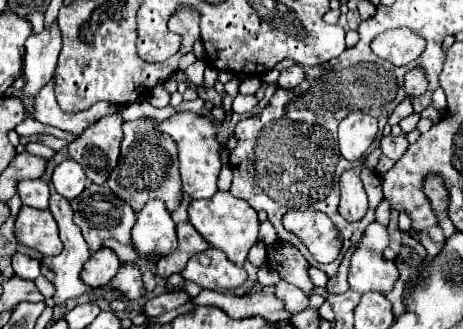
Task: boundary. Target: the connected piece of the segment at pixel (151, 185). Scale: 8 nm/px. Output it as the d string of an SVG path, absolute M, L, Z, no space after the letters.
M137 119L123 123L123 143L121 143L121 157L113 173L109 175L107 183L109 189L129 203L133 211L141 211L141 207L149 199L161 199L165 207L173 213L183 201L183 187L181 175L177 167L177 143L169 139L169 135L161 135L157 127L153 127L155 119Z

